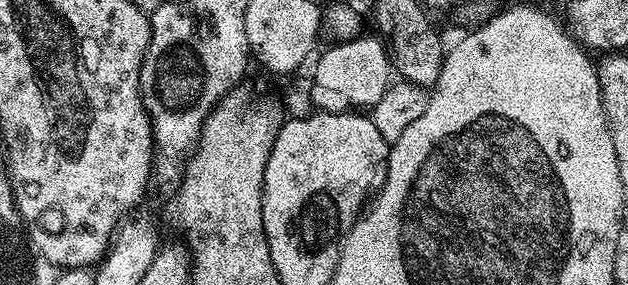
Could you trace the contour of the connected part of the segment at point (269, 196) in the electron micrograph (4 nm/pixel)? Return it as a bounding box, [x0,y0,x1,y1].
[263,110,389,220]

